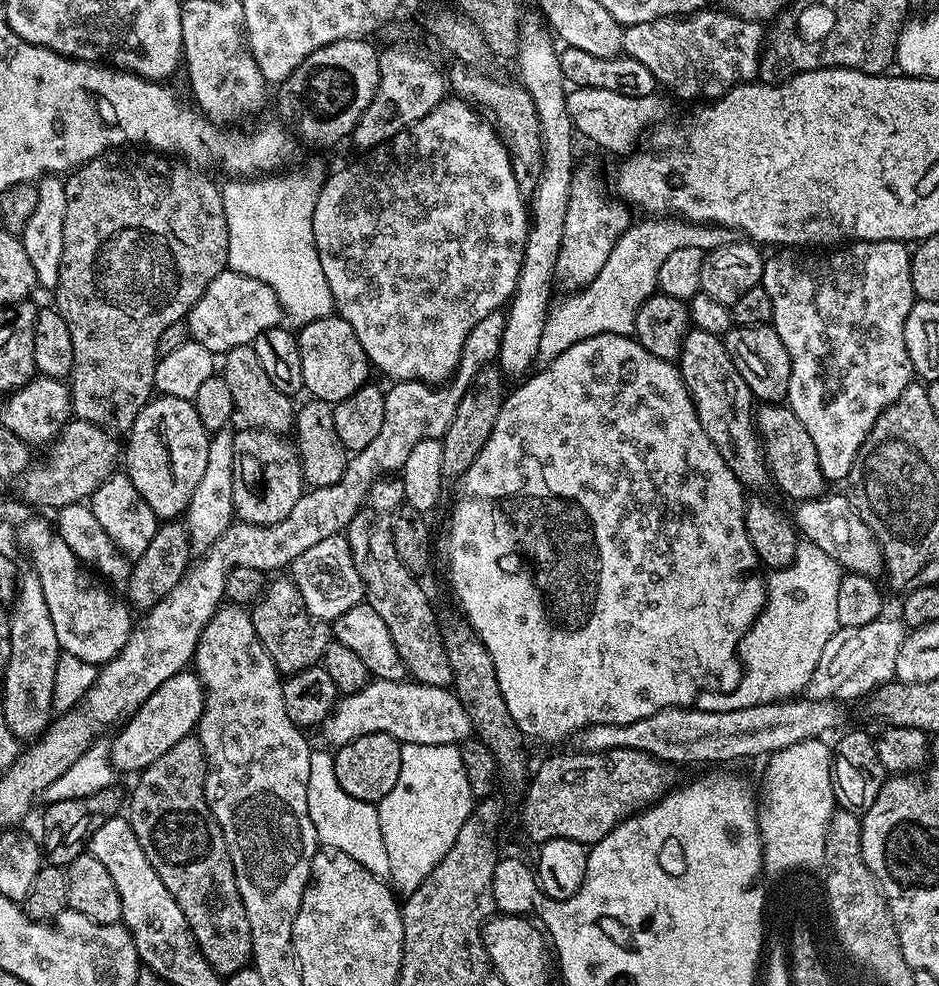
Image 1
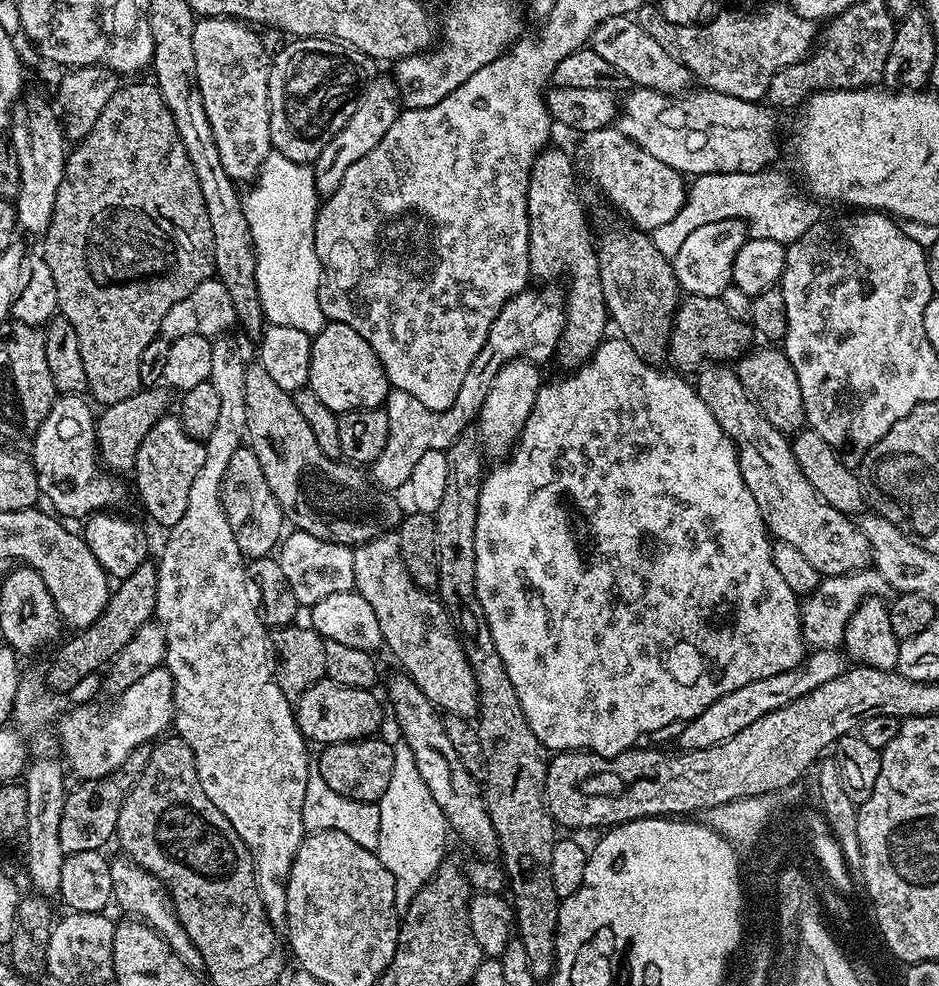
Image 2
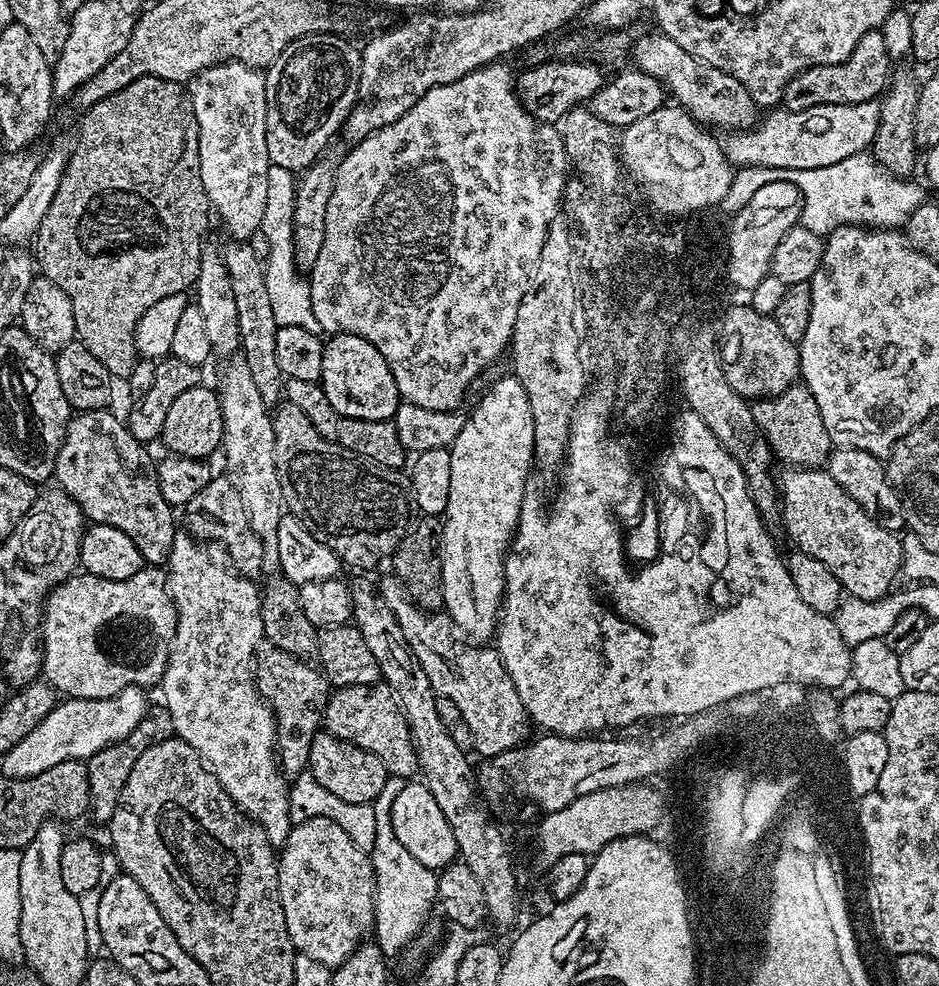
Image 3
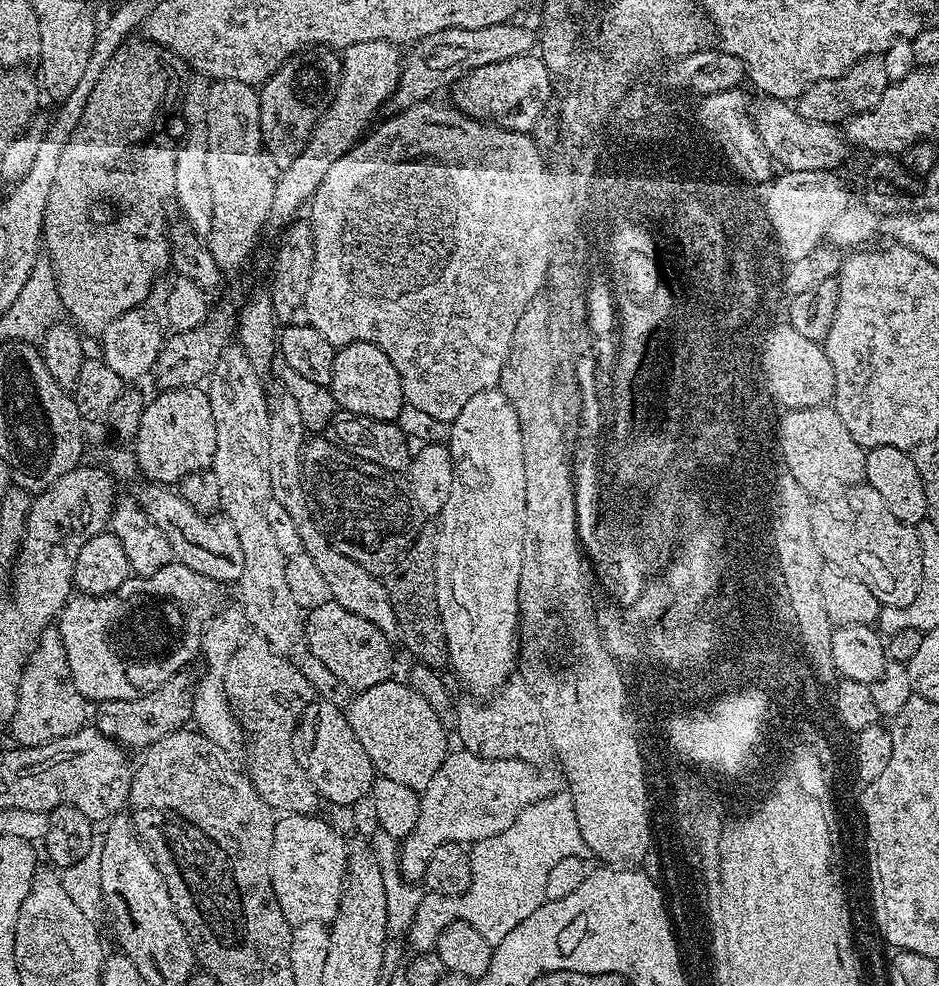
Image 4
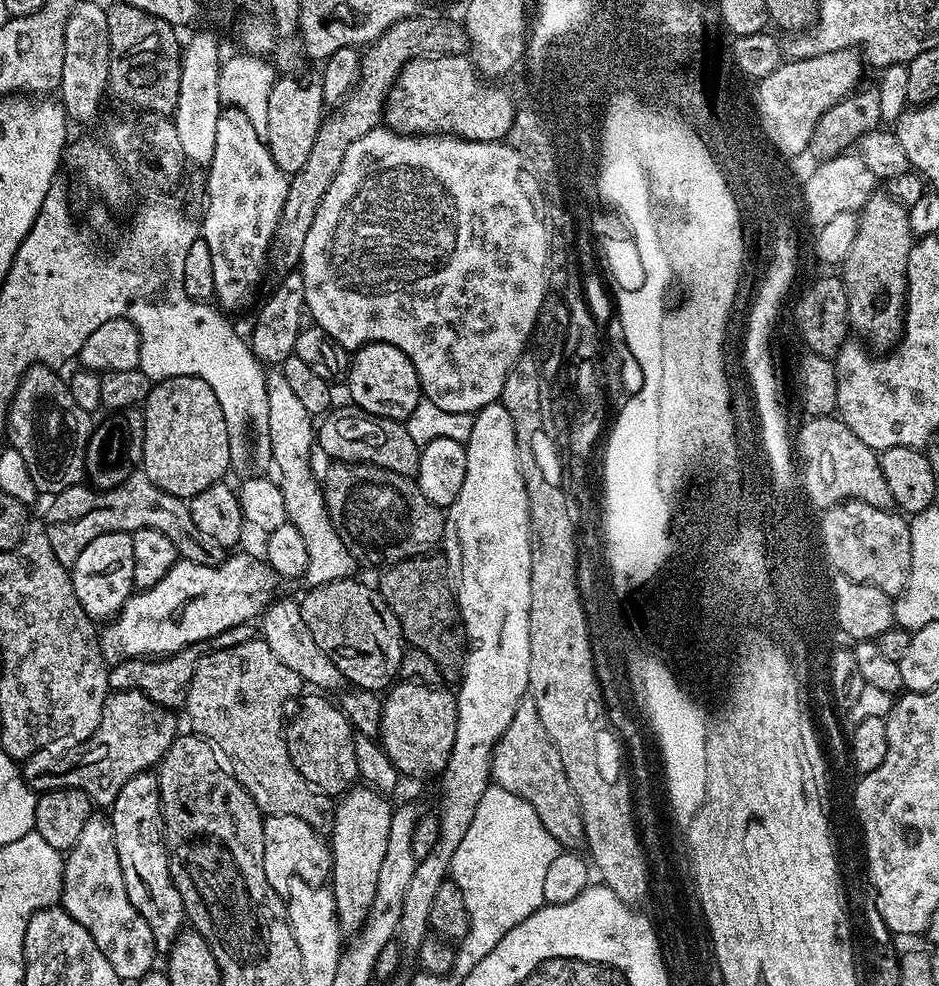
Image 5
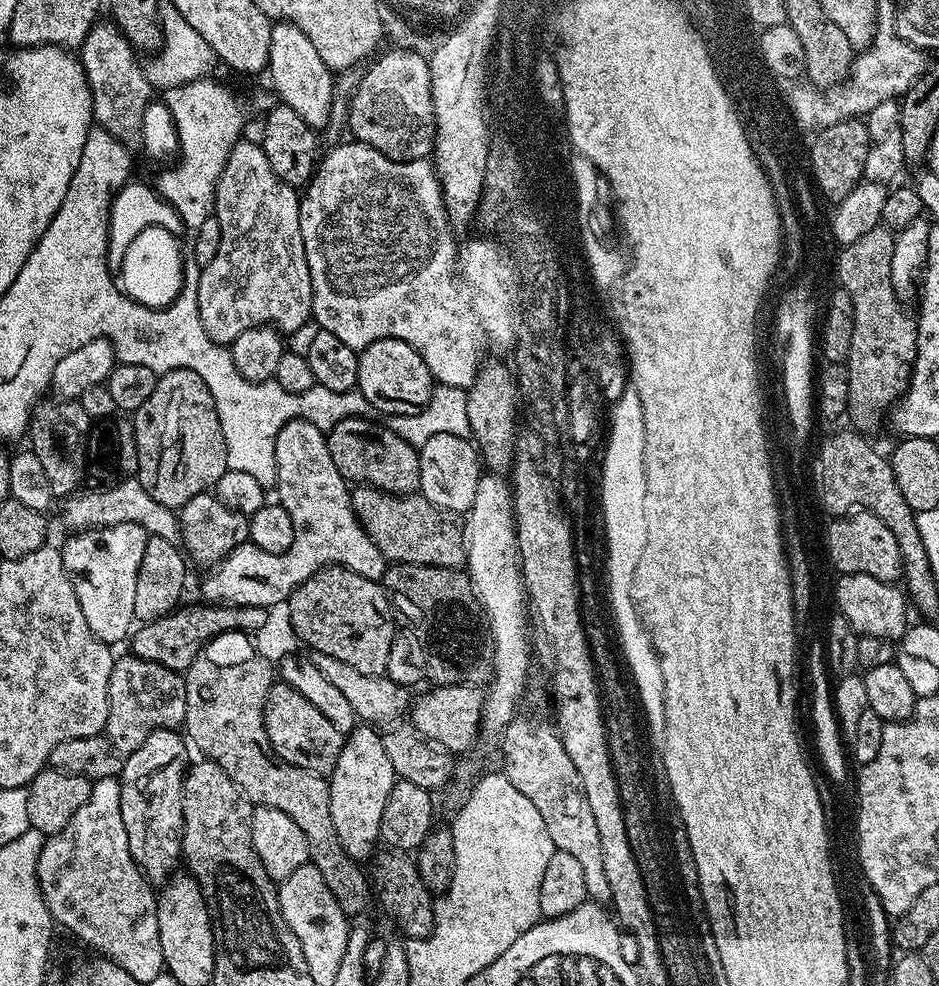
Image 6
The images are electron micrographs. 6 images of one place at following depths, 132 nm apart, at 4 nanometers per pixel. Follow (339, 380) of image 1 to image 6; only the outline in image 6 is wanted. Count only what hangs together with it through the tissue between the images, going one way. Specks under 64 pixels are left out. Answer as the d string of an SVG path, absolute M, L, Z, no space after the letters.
M386 338L366 346L359 353L356 388L366 398L369 409L384 412L385 417L418 414L432 397L434 381L422 354L405 340Z

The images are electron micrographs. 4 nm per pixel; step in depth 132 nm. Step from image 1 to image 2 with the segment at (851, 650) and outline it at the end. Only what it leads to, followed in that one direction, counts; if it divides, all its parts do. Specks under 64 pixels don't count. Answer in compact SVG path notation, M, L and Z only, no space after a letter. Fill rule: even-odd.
M821 648L813 651L807 657L805 663L799 668L791 668L782 674L774 674L770 678L758 678L758 682L750 682L714 702L702 714L698 714L694 720L689 720L683 725L684 733L680 736L679 747L686 752L702 750L706 746L714 746L734 738L738 730L746 730L750 722L758 722L766 714L778 710L810 694L824 682L830 682L831 679L838 678L846 671L846 656L843 651L835 648ZM813 655L813 656L812 656Z

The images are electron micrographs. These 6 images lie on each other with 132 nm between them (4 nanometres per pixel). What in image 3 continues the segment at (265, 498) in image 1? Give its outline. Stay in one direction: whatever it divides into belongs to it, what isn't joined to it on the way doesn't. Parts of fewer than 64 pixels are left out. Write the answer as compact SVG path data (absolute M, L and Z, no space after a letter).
M213 475L209 484L202 486L202 490L198 490L198 494L190 498L190 502L182 505L182 524L197 540L211 542L223 549L232 567L240 575L256 578L256 575L261 575L264 566L262 542L254 534L254 530L250 530L250 522L246 518L246 510L242 506L242 498L235 483L227 475L224 476Z

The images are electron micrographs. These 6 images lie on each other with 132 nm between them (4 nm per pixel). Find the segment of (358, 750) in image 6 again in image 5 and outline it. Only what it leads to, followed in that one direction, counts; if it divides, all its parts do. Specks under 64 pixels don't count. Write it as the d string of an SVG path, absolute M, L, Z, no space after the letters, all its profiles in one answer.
M353 786L339 797L336 805L336 817L330 837L332 849L332 874L330 887L334 894L334 906L338 914L341 933L355 934L366 922L370 914L370 906L374 906L374 893L378 890L378 873L386 854L386 842L390 838L390 822L394 811L388 805L389 797L376 791L371 786Z

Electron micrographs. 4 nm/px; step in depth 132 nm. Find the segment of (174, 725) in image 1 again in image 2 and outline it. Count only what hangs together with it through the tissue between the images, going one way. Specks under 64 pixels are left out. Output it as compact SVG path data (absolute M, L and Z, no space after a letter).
M163 666L150 670L119 693L116 700L108 710L100 710L88 702L79 703L70 712L63 713L57 723L56 734L63 759L69 771L73 771L81 781L108 776L134 749L159 739L171 727L173 676Z

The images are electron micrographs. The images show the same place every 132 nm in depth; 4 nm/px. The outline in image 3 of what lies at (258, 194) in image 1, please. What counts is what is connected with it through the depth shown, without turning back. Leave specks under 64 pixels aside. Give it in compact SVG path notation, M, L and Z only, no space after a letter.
M269 164L266 174L266 214L262 214L259 235L268 243L268 257L263 257L264 281L270 294L270 307L280 326L302 326L302 330L321 331L312 309L312 286L304 280L294 258L294 194L297 177L290 170Z

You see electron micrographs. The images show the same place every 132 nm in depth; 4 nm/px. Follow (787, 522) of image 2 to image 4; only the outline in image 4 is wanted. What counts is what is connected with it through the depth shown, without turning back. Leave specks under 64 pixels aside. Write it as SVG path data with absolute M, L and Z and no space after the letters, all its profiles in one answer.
M861 482L845 487L843 490L833 491L825 500L816 500L812 506L812 529L814 530L814 542L818 546L821 557L831 567L845 572L847 576L858 578L866 586L870 586L870 594L878 598L878 602L884 607L910 606L914 598L918 598L918 590L922 586L922 543L921 533L913 525L903 524L894 514L890 514L890 508L878 490L874 490L867 482Z

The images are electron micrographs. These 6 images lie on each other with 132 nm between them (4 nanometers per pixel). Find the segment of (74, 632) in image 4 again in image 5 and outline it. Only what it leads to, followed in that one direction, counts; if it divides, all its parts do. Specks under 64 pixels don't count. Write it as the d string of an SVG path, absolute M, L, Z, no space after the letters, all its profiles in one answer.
M232 556L227 560L228 557L214 565L177 559L176 565L170 570L170 574L166 574L166 578L162 578L162 582L158 582L153 588L133 591L132 597L121 606L120 611L99 629L100 654L104 657L105 665L115 666L124 660L172 656L183 648L189 648L191 644L200 644L234 626L255 621L277 595L278 577L263 559Z

